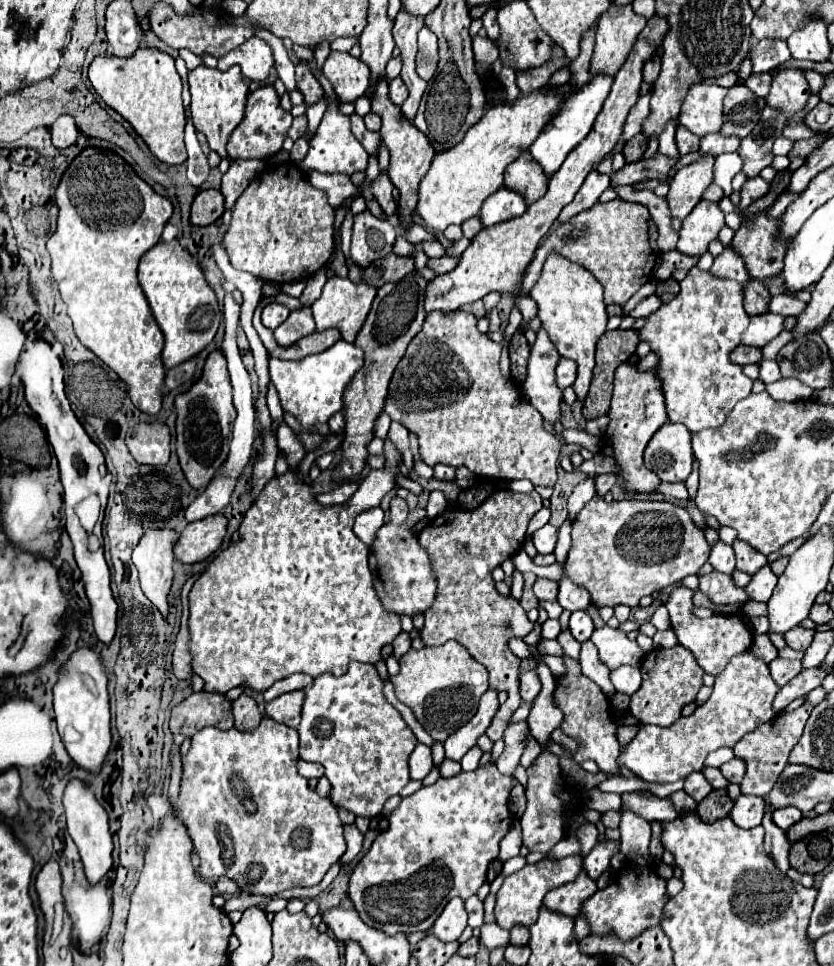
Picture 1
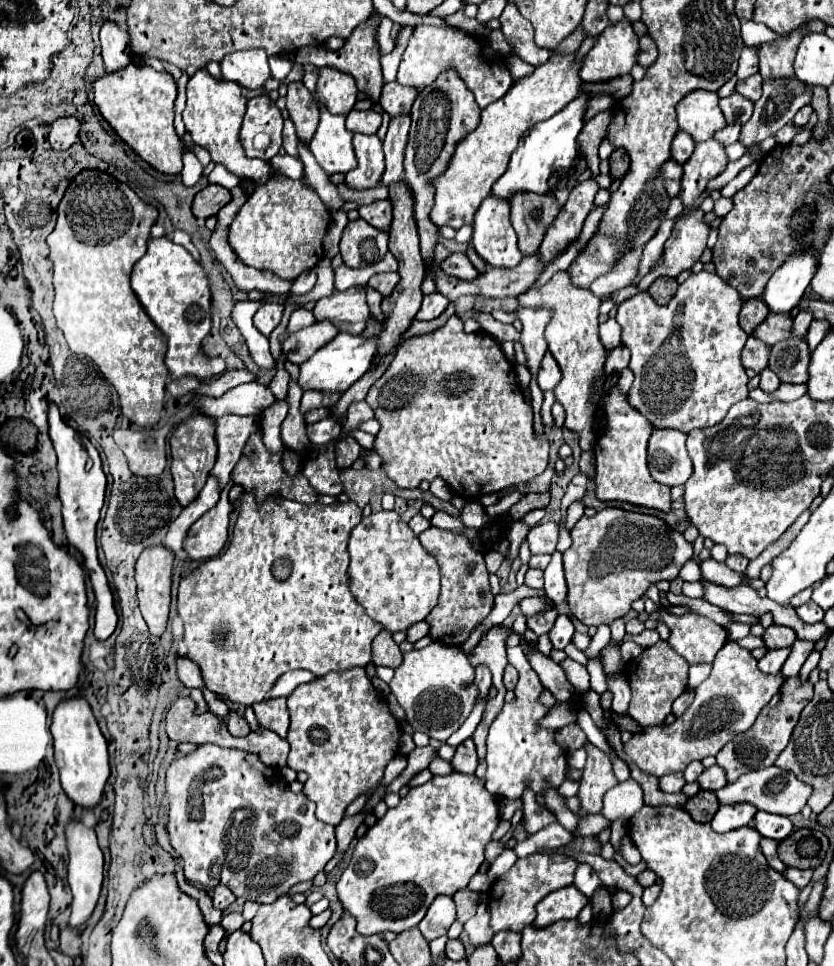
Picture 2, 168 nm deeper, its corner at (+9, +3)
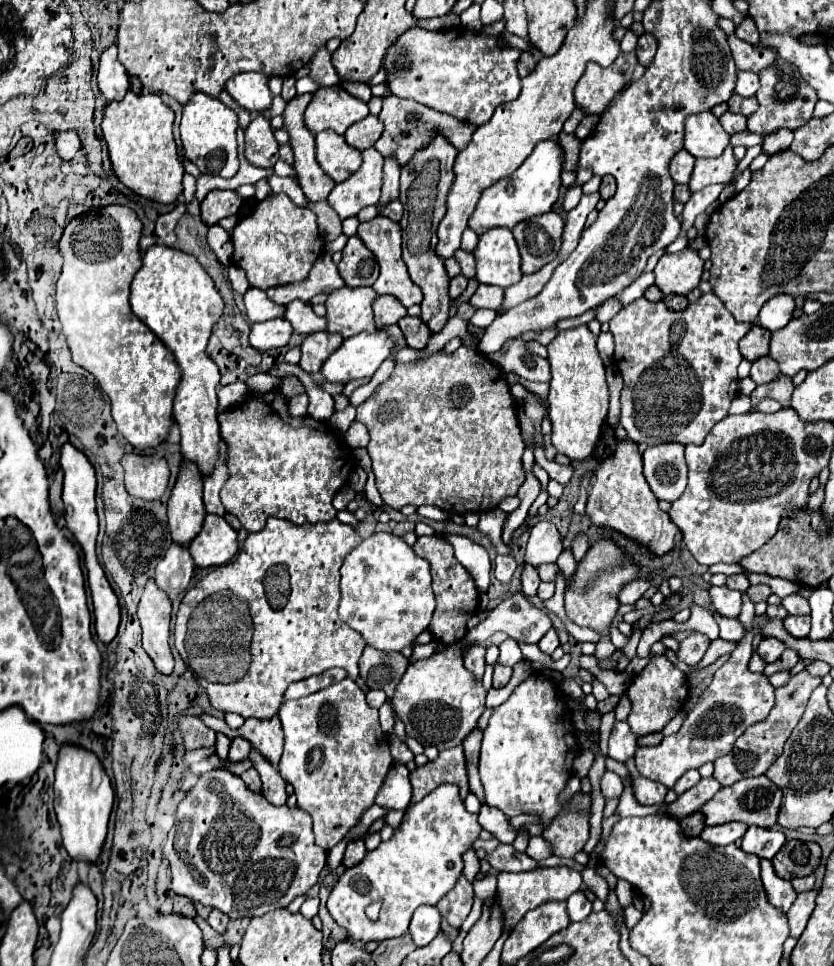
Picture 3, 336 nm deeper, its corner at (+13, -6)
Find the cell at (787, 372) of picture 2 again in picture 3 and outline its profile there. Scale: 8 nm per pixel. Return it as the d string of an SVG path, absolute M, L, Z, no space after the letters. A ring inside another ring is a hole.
M780 374L776 380L758 386L758 388L750 394L750 398L752 398L752 410L756 408L756 400L762 400L762 398L774 398L774 400L778 400L780 404L786 406L786 404L790 402L790 396L792 396L794 388L796 388L796 386L794 386L792 378Z

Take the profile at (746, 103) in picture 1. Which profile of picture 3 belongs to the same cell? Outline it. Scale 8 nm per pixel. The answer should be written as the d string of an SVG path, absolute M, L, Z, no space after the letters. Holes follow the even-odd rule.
M724 112L720 116L720 124L728 134L736 134L746 130L746 118L742 114L734 114L734 112Z

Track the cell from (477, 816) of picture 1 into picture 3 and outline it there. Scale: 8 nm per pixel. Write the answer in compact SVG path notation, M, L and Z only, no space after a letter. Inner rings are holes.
M440 784L436 790L432 790L432 794L428 794L424 800L414 802L412 806L408 806L400 826L396 826L392 838L388 842L380 842L378 848L368 850L364 860L358 862L352 868L346 868L346 872L340 876L338 884L334 886L330 898L328 898L328 912L330 916L348 930L350 940L356 942L382 942L388 938L398 938L402 934L406 934L406 924L408 924L408 912L410 908L416 904L438 904L438 900L442 896L446 896L456 882L460 880L462 872L464 872L464 862L462 862L462 854L466 850L472 848L472 842L476 842L480 838L482 826L478 824L478 814L472 814L466 810L464 800L460 798L460 790L454 784ZM374 902L382 902L378 920L370 920L368 916L364 916L364 910L374 904Z

